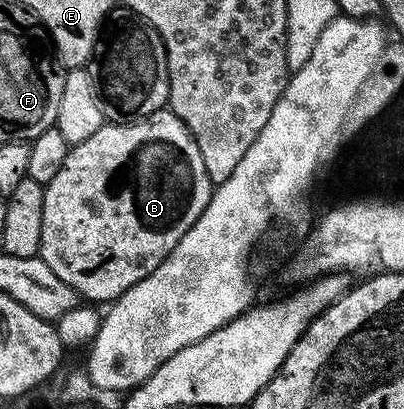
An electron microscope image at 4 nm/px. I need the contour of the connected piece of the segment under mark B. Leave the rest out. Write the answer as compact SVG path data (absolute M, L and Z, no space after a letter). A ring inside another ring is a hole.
M163 109L135 123L106 123L88 141L73 144L66 152L64 165L42 192L44 221L40 221L38 255L83 300L109 305L130 286L148 277L176 249L180 237L204 213L212 184L192 133L173 111Z

